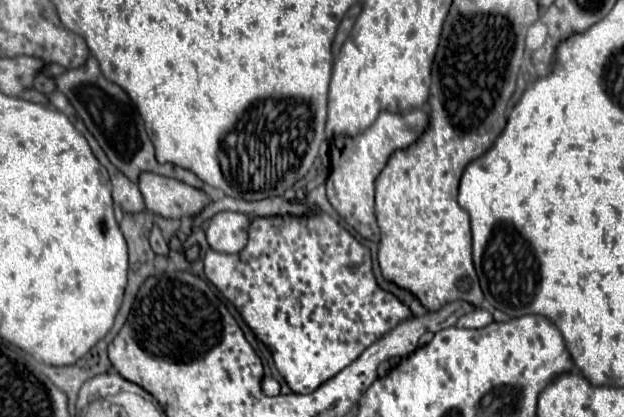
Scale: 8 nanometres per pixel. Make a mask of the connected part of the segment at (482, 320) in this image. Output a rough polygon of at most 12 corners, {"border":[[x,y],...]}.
{"border":[[485,308],[463,314],[459,328],[485,328],[493,322],[493,314]]}

